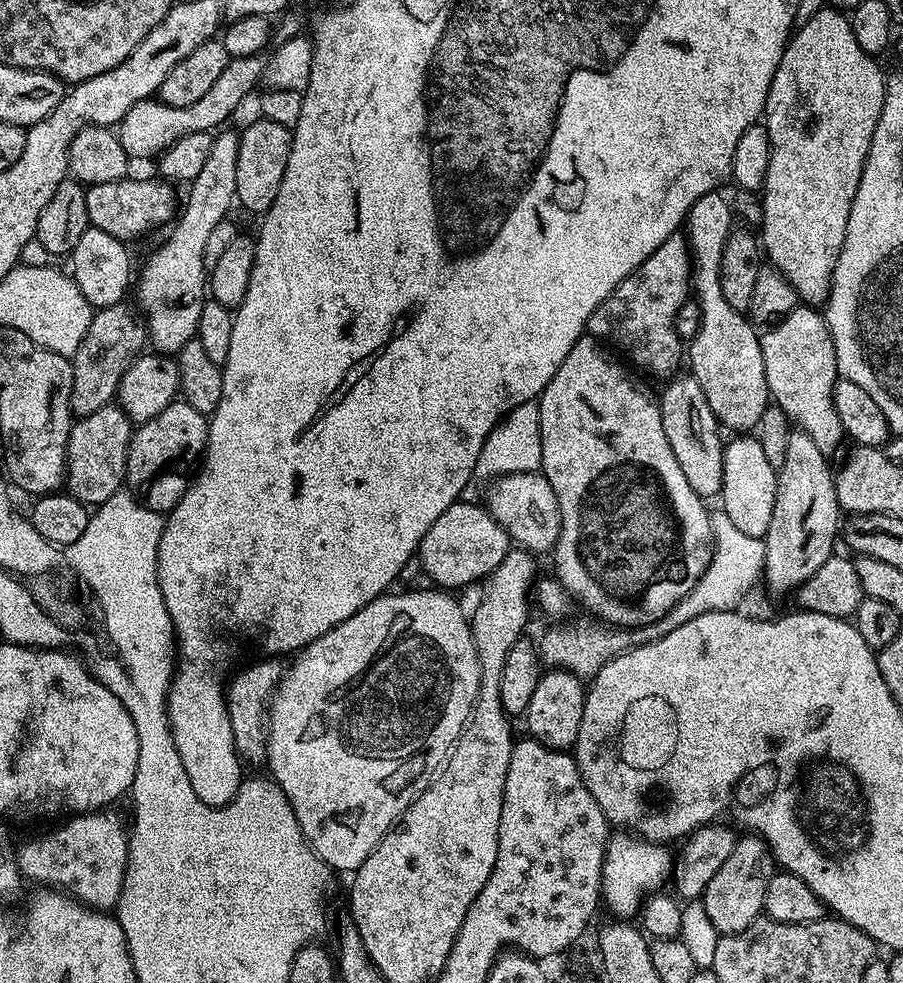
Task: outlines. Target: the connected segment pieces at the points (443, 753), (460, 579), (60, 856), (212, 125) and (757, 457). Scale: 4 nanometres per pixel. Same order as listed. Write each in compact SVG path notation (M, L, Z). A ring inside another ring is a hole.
M432 586L427 587L421 592L389 591L377 600L369 602L362 610L358 610L358 614L346 618L346 622L334 626L334 630L322 634L314 642L307 644L293 659L297 660L292 665L290 663L287 665L280 685L272 696L266 721L268 729L266 768L272 771L269 772L271 779L275 780L282 794L286 794L298 818L298 826L302 826L304 839L329 869L336 871L337 868L340 872L352 874L362 866L362 862L366 862L366 858L370 858L378 842L382 842L384 835L392 831L397 821L403 817L404 811L420 797L420 793L428 789L428 785L444 767L453 744L472 716L472 707L476 704L480 685L480 667L478 654L474 650L472 625L466 612L464 616L463 610L460 609L459 602L452 597L455 595Z
M457 502L446 510L442 510L442 515L432 523L430 530L426 530L426 538L422 538L418 549L418 561L420 560L421 566L424 567L425 574L433 580L429 581L444 590L464 588L467 584L474 583L475 580L483 581L499 566L502 558L506 558L506 554L510 550L508 531L489 514L487 507L480 505L479 508L476 504L464 503Z
M116 810L85 812L82 816L65 819L53 832L40 836L37 840L28 840L19 845L14 859L20 866L20 875L25 881L33 880L48 890L59 890L77 900L81 904L97 910L115 909L118 898L122 894L122 882L128 865L129 825L119 816Z
M263 55L251 56L250 58L229 59L226 70L215 80L213 88L203 98L198 98L194 106L178 108L166 106L158 98L151 100L140 100L120 120L118 135L120 144L126 150L129 158L136 156L140 160L148 160L159 157L178 138L182 138L191 132L212 132L219 129L236 111L240 103L255 90L264 78L264 65L266 63ZM220 124L220 125L219 125Z
M736 434L724 445L722 458L722 486L719 499L724 500L722 510L742 530L742 534L763 538L770 530L770 517L774 514L777 469L770 466L762 446L758 446L755 435Z

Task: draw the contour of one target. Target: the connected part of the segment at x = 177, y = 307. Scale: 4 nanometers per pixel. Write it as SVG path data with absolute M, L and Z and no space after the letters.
M220 130L213 135L210 155L206 158L198 178L188 185L188 201L183 201L182 211L175 221L176 229L168 241L149 258L144 269L139 269L134 284L134 296L140 303L139 311L146 317L146 336L157 353L179 353L186 342L196 335L198 314L206 299L206 269L204 247L214 226L222 222L237 203L236 183L238 182L238 146L240 132Z

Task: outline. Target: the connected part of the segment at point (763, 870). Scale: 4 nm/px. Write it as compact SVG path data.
M756 834L741 835L718 874L710 878L710 886L706 886L702 897L706 914L710 922L714 922L714 930L718 930L721 936L738 934L755 920L761 919L767 884L777 871L778 865L772 859L772 851L768 849L767 842Z

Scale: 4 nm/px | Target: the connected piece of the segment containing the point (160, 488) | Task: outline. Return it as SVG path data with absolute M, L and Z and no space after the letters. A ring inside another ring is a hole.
M182 398L173 400L162 414L150 418L133 431L126 458L124 479L137 500L150 510L167 514L180 501L202 463L208 442L207 415Z

